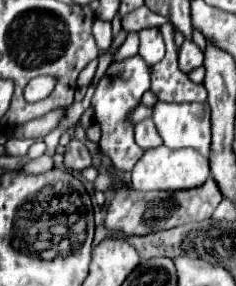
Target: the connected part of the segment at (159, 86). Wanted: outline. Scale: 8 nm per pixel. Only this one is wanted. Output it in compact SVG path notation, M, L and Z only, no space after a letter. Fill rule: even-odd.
M159 26L163 34L167 54L151 68L151 92L161 102L206 102L207 91L203 84L193 84L185 72L177 66L177 48L173 44L173 26Z

